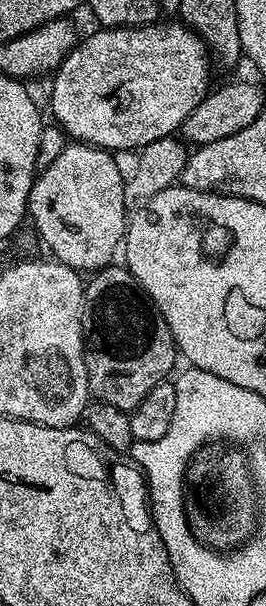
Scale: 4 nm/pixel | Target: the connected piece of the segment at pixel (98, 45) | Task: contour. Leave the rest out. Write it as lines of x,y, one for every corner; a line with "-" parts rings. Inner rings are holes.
162,22
159,24
145,24
142,28
101,28
89,37
82,39
70,52
65,55
61,65
52,73
53,89
49,92
49,104
53,107
53,116
62,132
70,141
91,144
95,148
106,150
118,150
117,148
133,148
140,150
146,148
151,142
162,140
164,136
173,136
180,129
181,124
203,102
203,98
209,95
211,83
209,84
210,57
202,40
193,33
193,29
181,22

